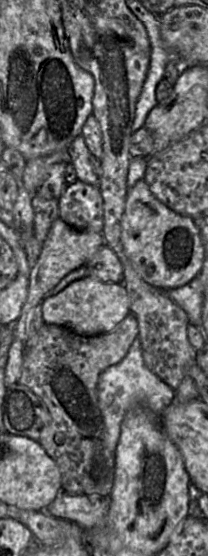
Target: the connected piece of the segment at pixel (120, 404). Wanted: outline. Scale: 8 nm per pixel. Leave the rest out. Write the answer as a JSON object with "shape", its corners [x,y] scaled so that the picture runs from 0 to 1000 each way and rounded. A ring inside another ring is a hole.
{"shape":[[[668,606],[635,615],[606,640],[567,653],[495,665],[471,680],[471,728],[495,750],[514,797],[534,811],[558,813],[577,788],[582,761],[630,736],[707,736],[750,745],[832,725],[846,701],[813,696],[697,656]]]}

